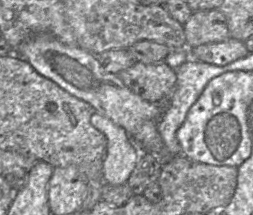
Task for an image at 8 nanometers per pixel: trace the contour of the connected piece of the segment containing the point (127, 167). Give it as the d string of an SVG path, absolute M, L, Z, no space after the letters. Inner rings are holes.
M98 112L90 118L93 127L107 138L102 174L104 183L126 184L140 156L140 151L125 129Z

